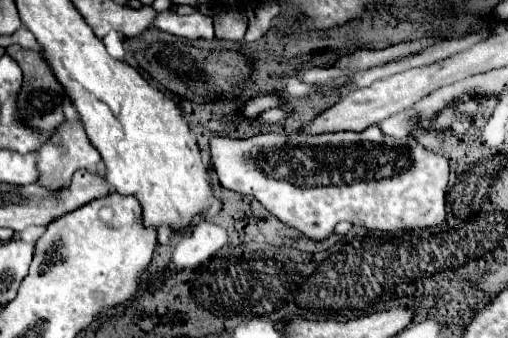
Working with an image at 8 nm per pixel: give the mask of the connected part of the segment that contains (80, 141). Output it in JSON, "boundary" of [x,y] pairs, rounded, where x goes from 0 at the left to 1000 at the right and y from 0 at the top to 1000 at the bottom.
{"boundary":[[[124,358],[120,376],[112,376],[100,399],[100,411],[77,441],[77,541],[89,547],[96,565],[116,565],[124,559],[124,547],[136,541],[140,518],[152,500],[175,500],[187,506],[191,482],[199,476],[199,459],[191,453],[191,441],[175,423],[167,382],[156,358]]]}

